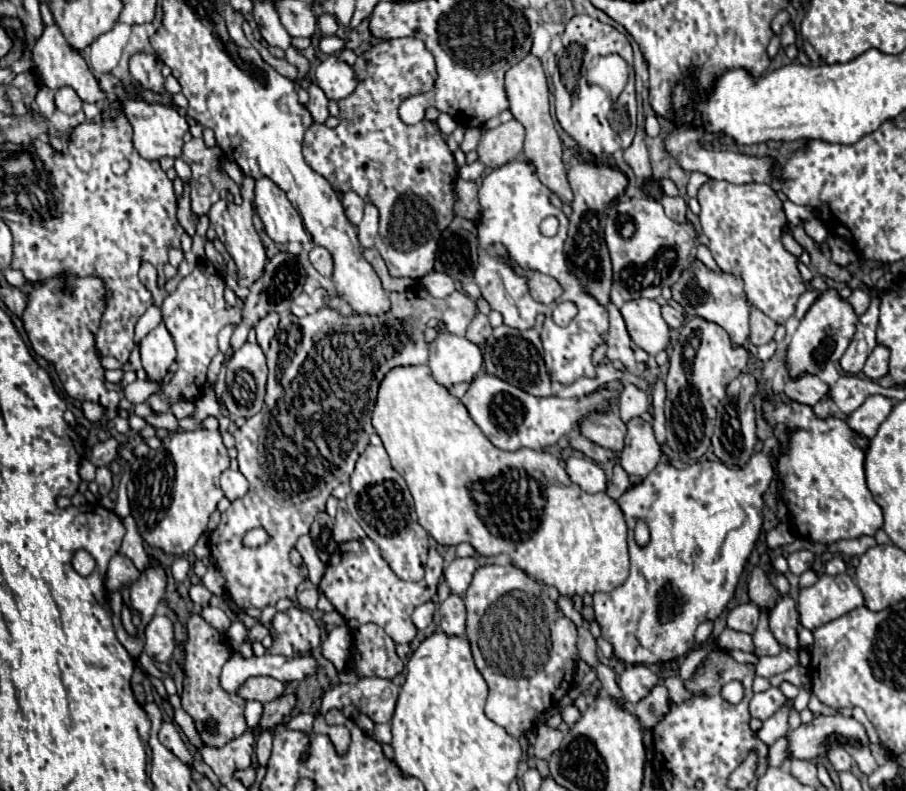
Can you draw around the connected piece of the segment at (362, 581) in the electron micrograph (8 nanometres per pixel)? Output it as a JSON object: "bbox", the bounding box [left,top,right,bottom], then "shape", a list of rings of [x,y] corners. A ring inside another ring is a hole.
{"bbox":[319,539,443,643],"shape":[[[355,539],[345,541],[337,547],[327,563],[327,571],[319,583],[319,591],[333,603],[333,607],[343,615],[351,629],[357,629],[365,623],[377,623],[385,629],[385,633],[395,643],[411,643],[417,635],[417,627],[411,621],[411,613],[417,605],[431,601],[437,593],[435,585],[443,575],[443,557],[441,553],[431,547],[429,549],[429,563],[425,569],[423,581],[409,583],[401,581],[385,563],[379,553],[379,547],[369,539]]]}

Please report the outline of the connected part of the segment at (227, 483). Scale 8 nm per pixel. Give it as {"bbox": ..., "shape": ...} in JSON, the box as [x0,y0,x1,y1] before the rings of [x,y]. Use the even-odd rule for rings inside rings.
{"bbox":[221,469,249,501],"shape":[[[227,469],[227,471],[223,471],[223,475],[221,475],[221,489],[225,491],[225,497],[227,497],[229,501],[235,501],[235,499],[239,499],[239,497],[243,497],[243,495],[247,493],[249,483],[247,483],[247,479],[243,477],[243,473]]]}

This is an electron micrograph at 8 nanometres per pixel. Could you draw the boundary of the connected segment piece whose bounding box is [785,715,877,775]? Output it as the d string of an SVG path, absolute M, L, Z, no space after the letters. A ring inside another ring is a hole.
M821 715L821 717L813 719L811 723L799 725L797 729L789 731L785 737L789 741L787 743L787 753L789 753L787 759L819 759L819 757L825 757L831 747L843 747L855 759L857 767L863 773L871 775L877 769L877 763L869 751L869 739L865 735L865 729L855 719L847 719L843 715L831 715L831 717Z

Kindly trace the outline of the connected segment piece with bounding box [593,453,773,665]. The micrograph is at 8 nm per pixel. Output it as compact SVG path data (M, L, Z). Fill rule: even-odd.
M757 453L751 457L751 461L743 469L731 469L721 461L697 461L687 469L675 469L673 465L659 463L647 479L643 479L639 485L629 487L619 499L619 507L625 513L628 527L628 552L630 559L629 579L613 589L611 593L595 593L593 595L593 611L595 619L601 625L601 635L607 639L613 649L615 657L625 663L643 663L643 665L655 665L665 663L671 659L685 657L689 651L695 649L695 629L703 621L715 621L721 611L725 609L734 596L739 577L743 573L743 567L755 547L755 541L759 537L761 525L763 525L763 493L769 487L773 479L773 461L771 457ZM721 511L733 511L743 517L741 525L737 529L731 529L729 533L729 547L727 541L719 551L717 559L705 559L701 555L701 549L697 545L695 537L695 523L709 513L721 513ZM637 519L645 519L649 525L649 543L645 547L639 547L633 539L633 529Z

